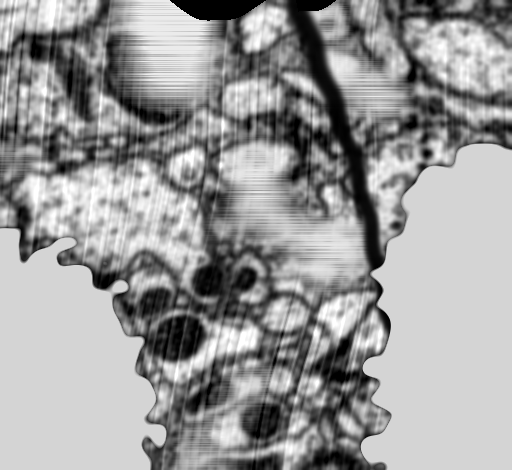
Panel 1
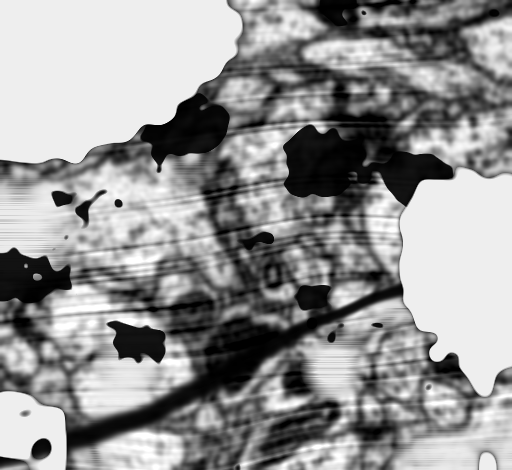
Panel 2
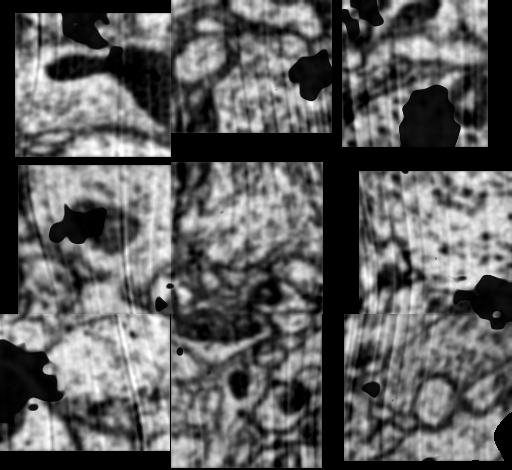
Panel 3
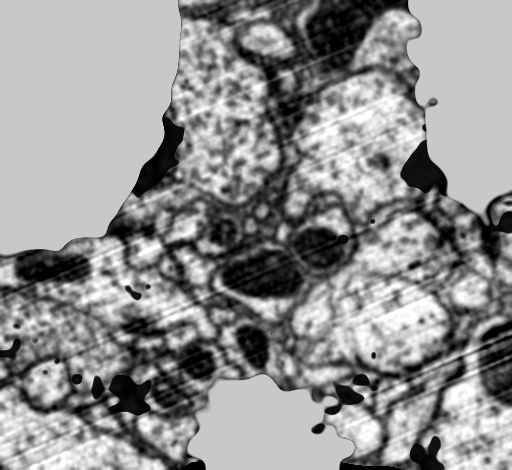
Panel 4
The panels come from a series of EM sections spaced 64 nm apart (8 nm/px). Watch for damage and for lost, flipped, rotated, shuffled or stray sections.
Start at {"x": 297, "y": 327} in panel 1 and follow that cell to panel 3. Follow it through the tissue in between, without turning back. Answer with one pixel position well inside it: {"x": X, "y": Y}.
{"x": 295, "y": 322}

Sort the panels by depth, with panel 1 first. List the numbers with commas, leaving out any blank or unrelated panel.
1, 2, 4, 3

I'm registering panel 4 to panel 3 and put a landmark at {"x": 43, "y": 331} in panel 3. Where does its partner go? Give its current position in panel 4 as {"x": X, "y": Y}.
{"x": 453, "y": 285}

